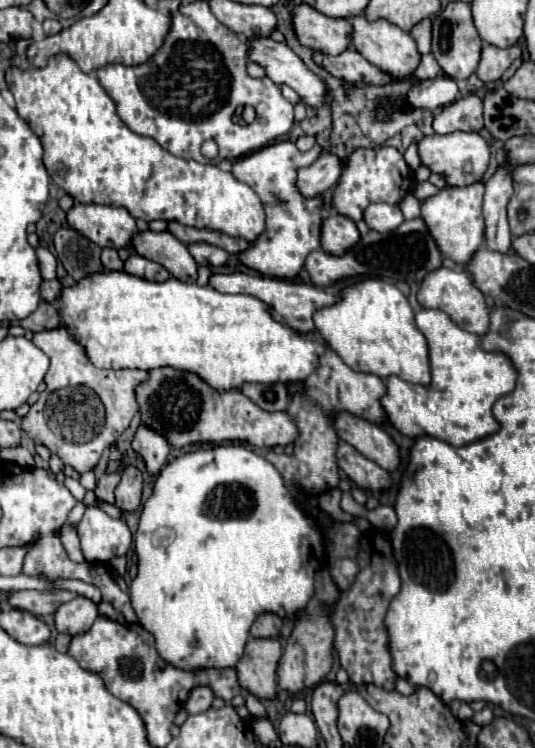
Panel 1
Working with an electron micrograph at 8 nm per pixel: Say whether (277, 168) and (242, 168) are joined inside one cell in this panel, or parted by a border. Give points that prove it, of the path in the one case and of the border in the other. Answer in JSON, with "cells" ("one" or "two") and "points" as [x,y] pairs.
{"cells":"one","points":[[259,159]]}

